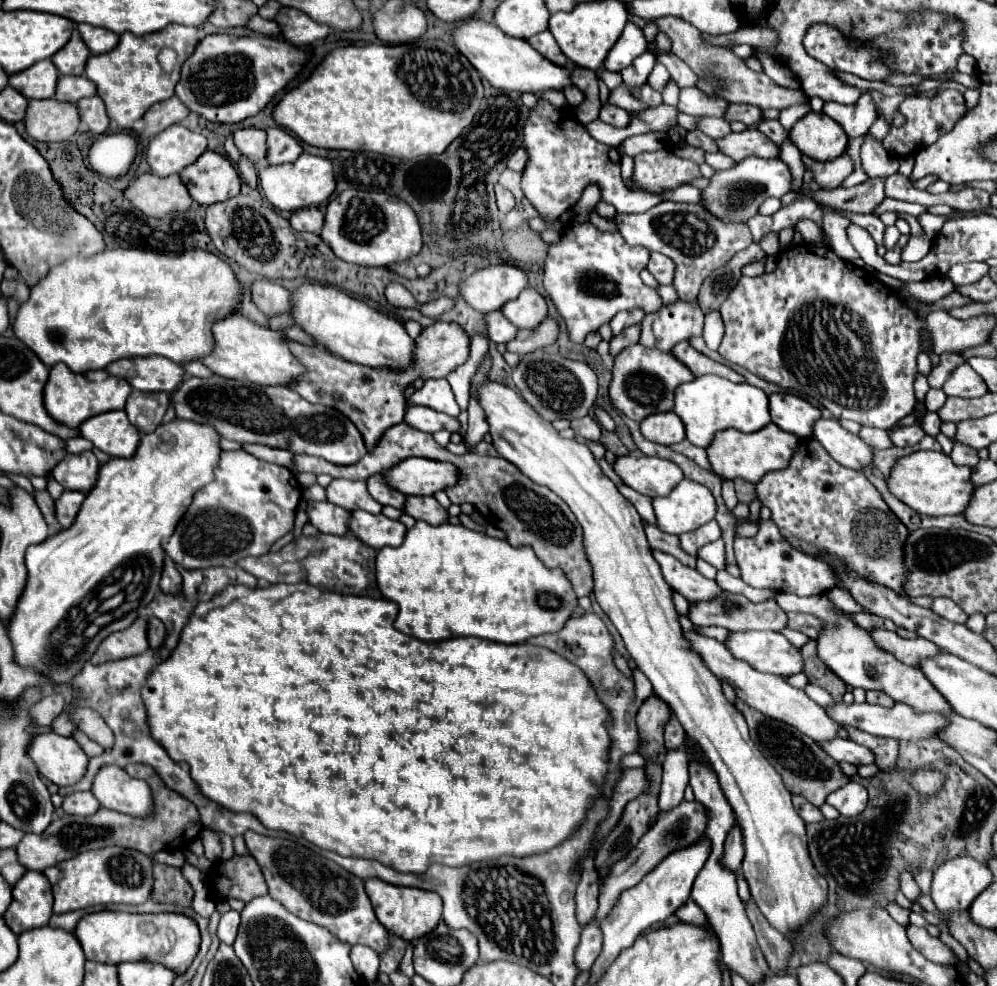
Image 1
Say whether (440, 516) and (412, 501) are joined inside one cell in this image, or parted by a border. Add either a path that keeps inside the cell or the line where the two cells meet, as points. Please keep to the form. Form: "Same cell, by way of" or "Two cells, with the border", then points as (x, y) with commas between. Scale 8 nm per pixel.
Same cell, by way of (425, 509)

